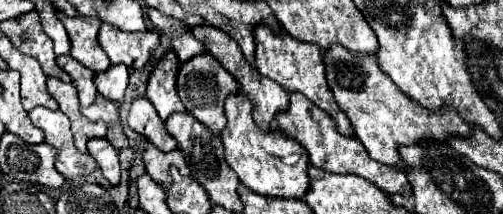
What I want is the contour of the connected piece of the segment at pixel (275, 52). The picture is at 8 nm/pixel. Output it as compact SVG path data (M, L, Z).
M268 24L256 26L256 30L252 30L252 34L254 34L254 44L256 44L256 52L254 52L256 70L262 76L266 76L266 78L278 82L280 86L284 86L286 92L302 92L302 94L306 94L308 100L312 100L318 108L322 108L326 114L330 114L336 120L338 130L342 134L354 136L346 114L336 106L336 100L332 98L332 92L328 90L320 46L310 44L310 42L294 40L286 32L274 32Z

